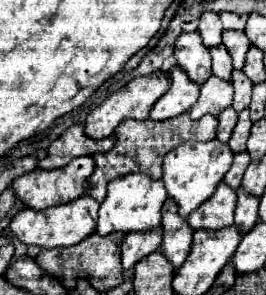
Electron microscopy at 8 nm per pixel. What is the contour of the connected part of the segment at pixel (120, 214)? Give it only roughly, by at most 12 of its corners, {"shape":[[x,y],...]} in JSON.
{"shape":[[132,173],[108,183],[96,233],[160,227],[164,183]]}

